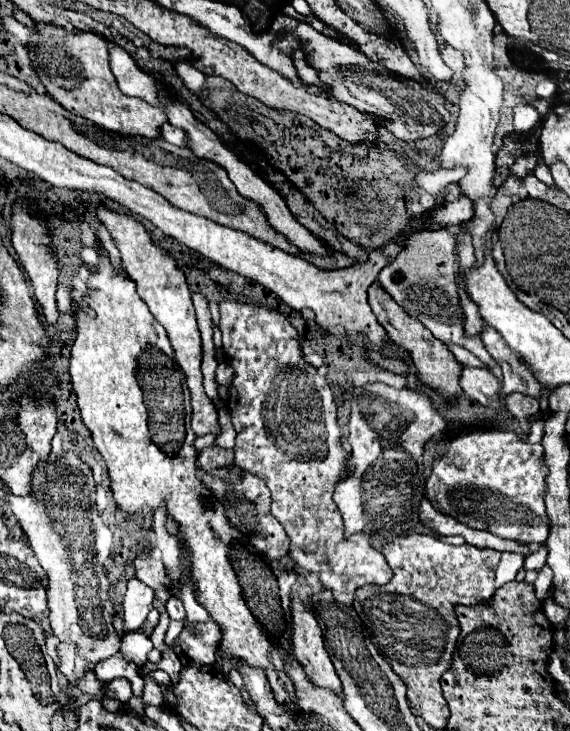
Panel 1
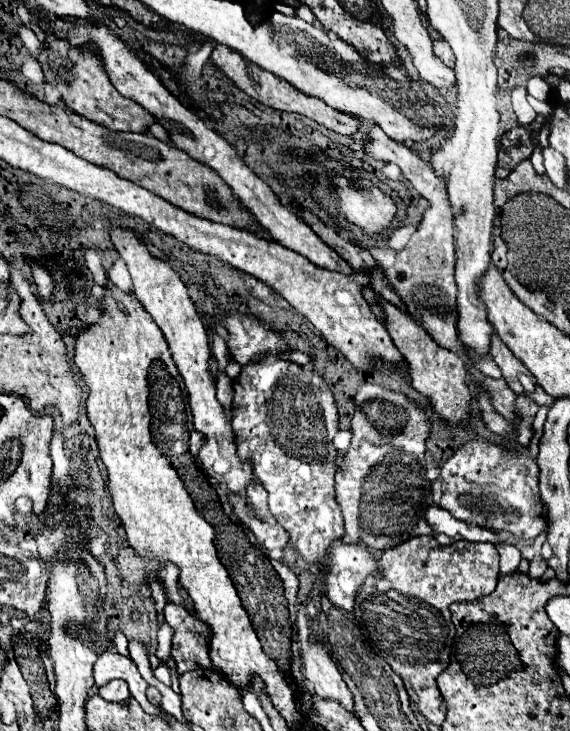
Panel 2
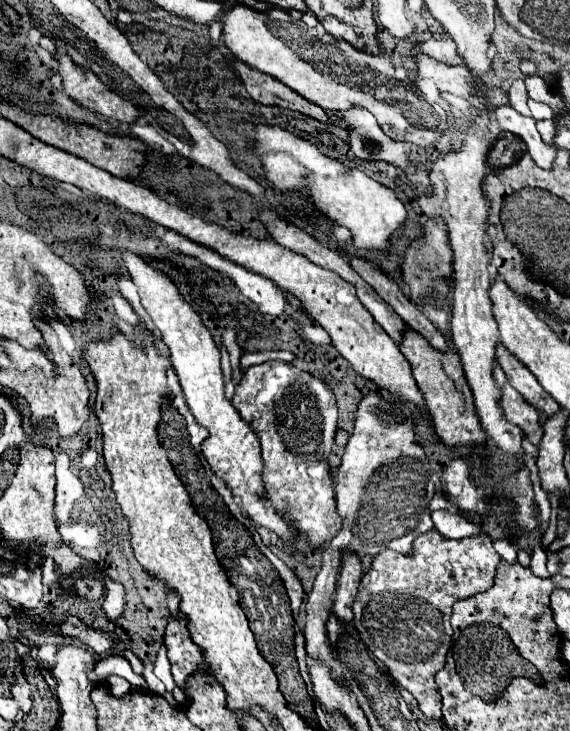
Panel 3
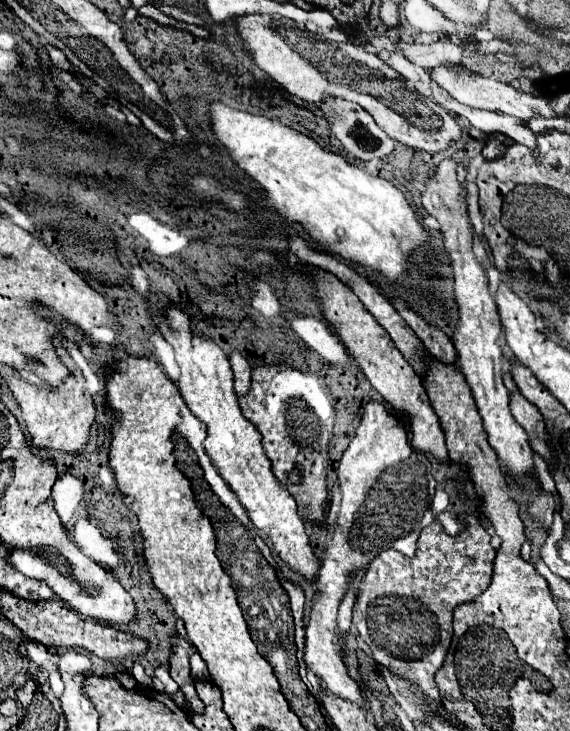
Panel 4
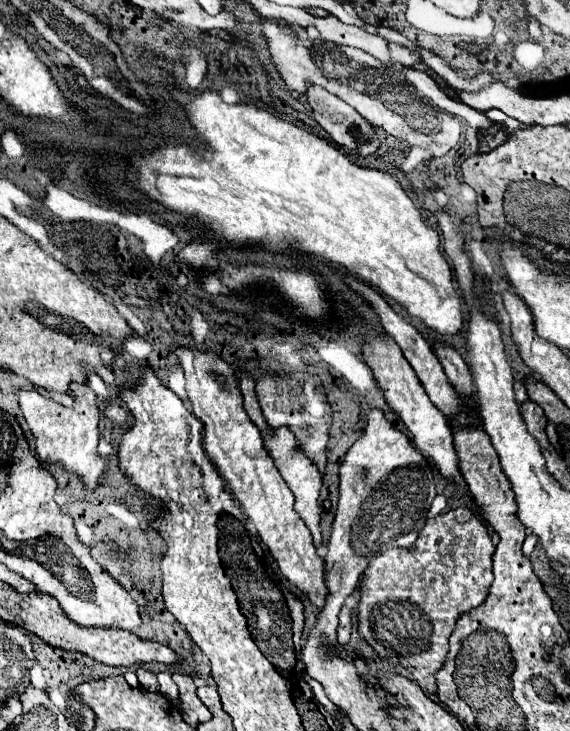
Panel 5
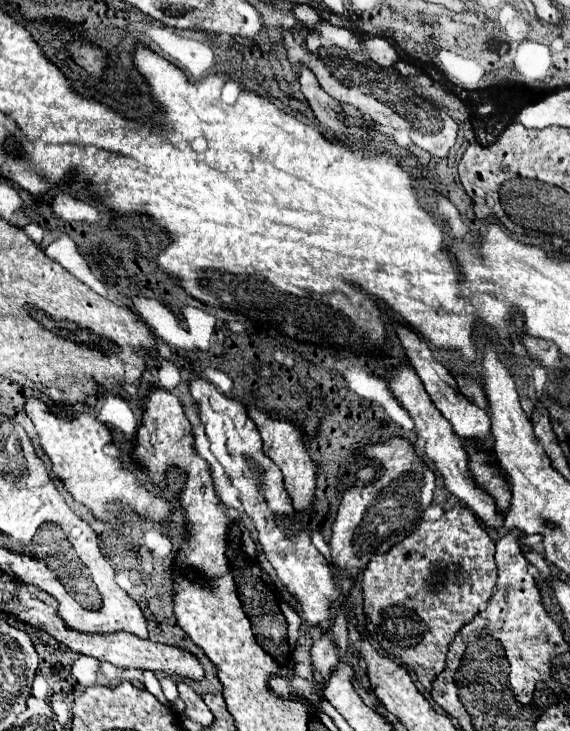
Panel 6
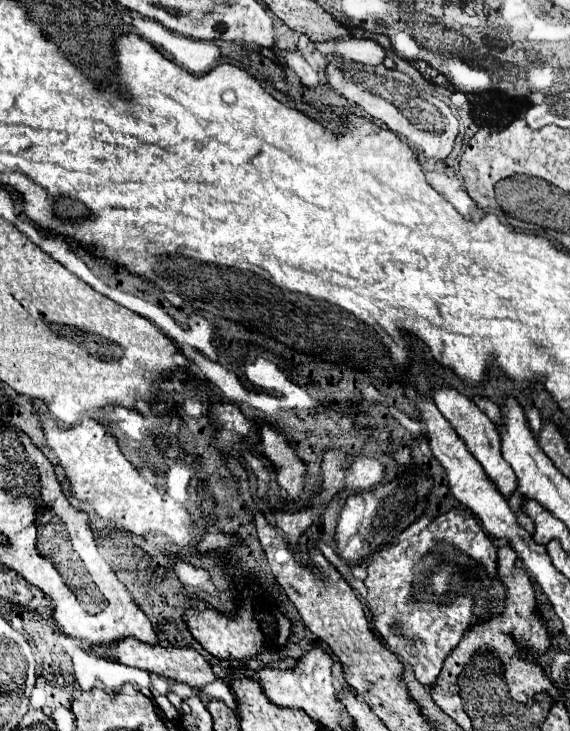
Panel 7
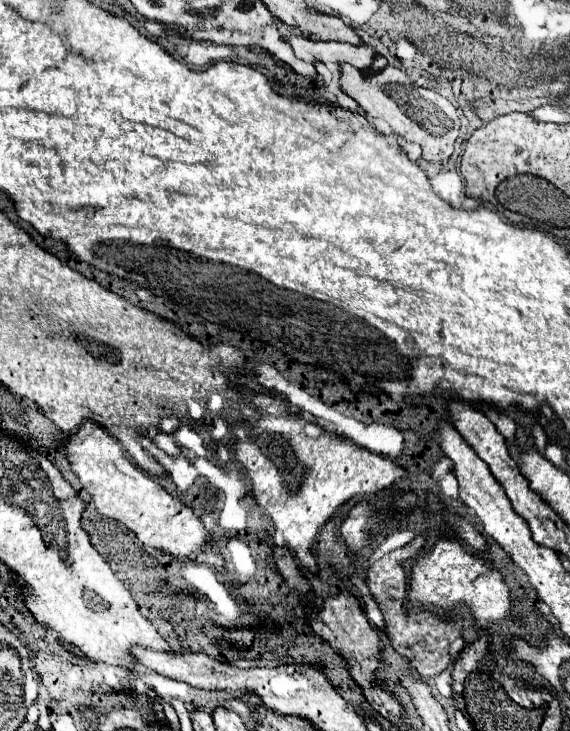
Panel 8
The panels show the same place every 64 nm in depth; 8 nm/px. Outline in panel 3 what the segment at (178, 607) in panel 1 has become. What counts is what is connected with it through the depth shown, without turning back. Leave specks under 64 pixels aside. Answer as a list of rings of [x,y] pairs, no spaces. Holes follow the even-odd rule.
[[[170,614],[166,634],[164,634],[164,644],[168,648],[168,660],[172,664],[172,676],[174,682],[184,688],[188,674],[196,672],[204,664],[204,656],[200,652],[200,646],[192,642],[190,632],[188,632],[188,620],[184,616],[174,616]]]

